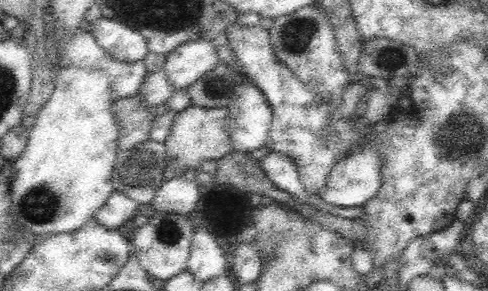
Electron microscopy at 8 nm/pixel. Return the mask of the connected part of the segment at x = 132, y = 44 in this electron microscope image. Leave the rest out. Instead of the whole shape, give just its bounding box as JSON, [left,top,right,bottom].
[86,17,149,63]

